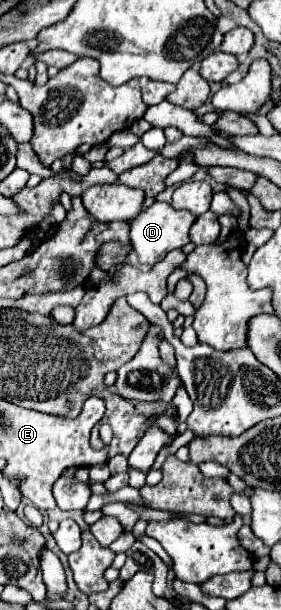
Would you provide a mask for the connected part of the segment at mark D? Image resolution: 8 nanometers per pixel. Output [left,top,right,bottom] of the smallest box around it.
[131,202,195,264]

